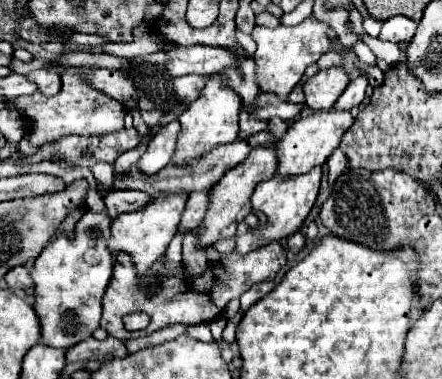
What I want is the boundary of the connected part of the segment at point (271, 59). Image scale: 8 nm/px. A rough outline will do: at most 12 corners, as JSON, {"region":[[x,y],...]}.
{"region":[[311,17],[257,25],[255,81],[285,101],[333,43]]}

